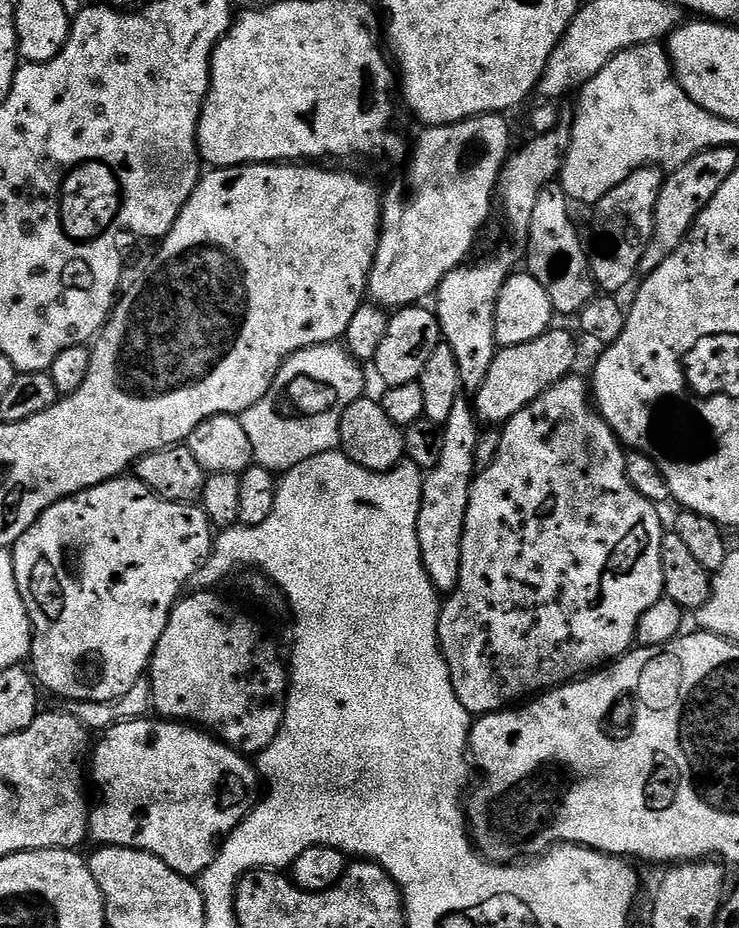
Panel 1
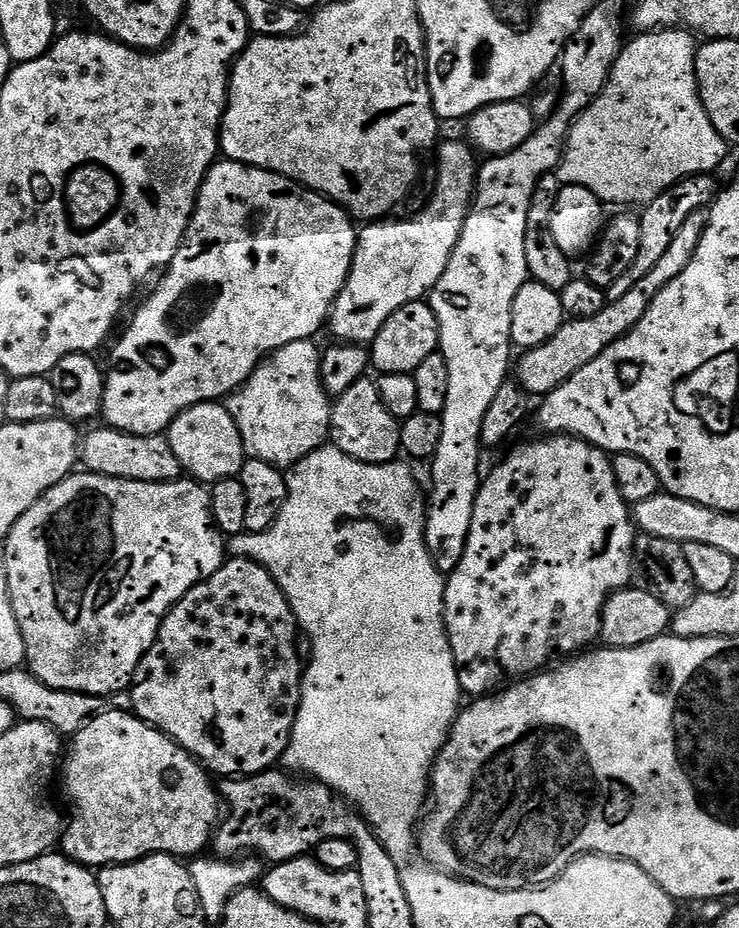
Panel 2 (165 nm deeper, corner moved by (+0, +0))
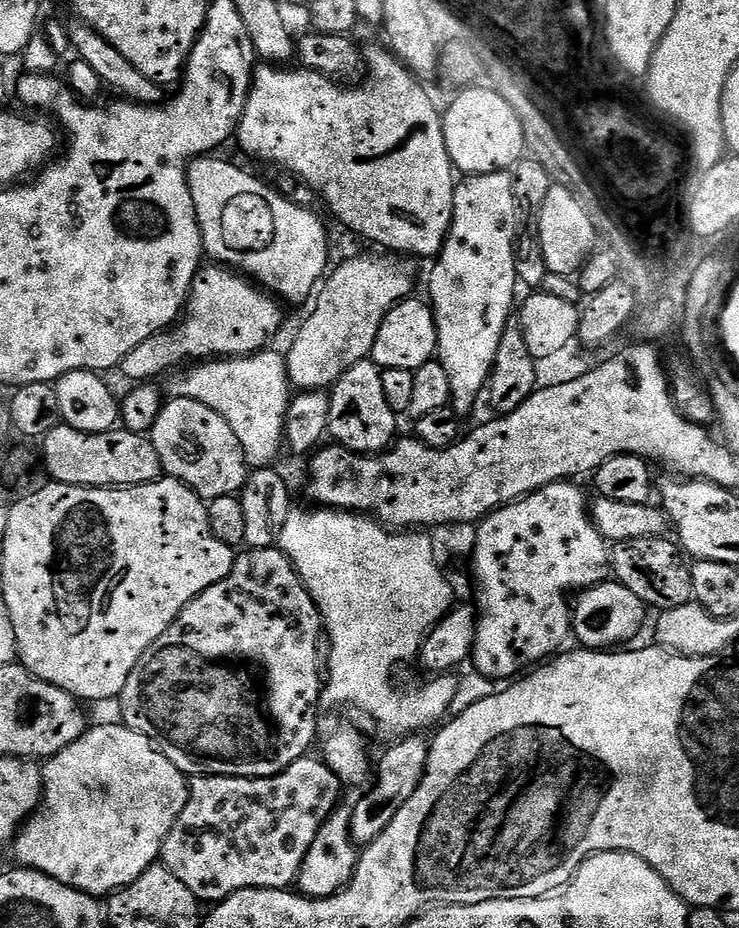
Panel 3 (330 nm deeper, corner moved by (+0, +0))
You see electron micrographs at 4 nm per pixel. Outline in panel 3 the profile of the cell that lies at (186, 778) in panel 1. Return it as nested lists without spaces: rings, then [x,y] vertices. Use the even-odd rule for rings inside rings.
[[[123,722],[100,724],[97,728],[96,725],[89,727],[88,731],[82,733],[70,746],[66,746],[57,756],[51,757],[43,765],[42,771],[44,774],[44,795],[40,801],[40,807],[24,821],[14,841],[16,856],[20,859],[17,861],[25,868],[32,868],[36,872],[46,874],[50,878],[54,878],[79,892],[85,892],[93,898],[104,898],[119,888],[130,886],[130,882],[134,882],[143,872],[160,860],[162,846],[166,842],[174,822],[178,822],[178,818],[188,801],[189,777],[180,772],[178,766],[174,766],[174,762],[170,762],[170,758],[163,756],[150,738],[138,734]]]

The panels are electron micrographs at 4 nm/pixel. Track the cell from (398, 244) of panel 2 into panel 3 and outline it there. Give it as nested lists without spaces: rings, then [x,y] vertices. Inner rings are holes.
[[[392,254],[380,255],[384,256],[356,256],[337,268],[335,265],[323,281],[312,313],[305,318],[286,351],[288,382],[293,389],[331,389],[350,366],[371,357],[378,326],[382,326],[386,314],[395,304],[413,295],[409,261]]]

